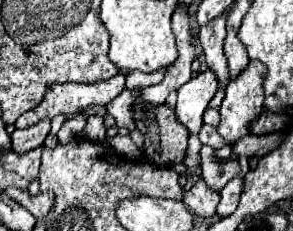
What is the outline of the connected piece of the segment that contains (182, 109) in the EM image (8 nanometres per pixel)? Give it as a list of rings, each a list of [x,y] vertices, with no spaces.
[[[211,70],[199,72],[197,76],[193,76],[187,84],[183,84],[177,90],[177,120],[191,132],[189,136],[189,150],[193,152],[193,168],[199,164],[199,130],[203,126],[203,112],[207,108],[207,104],[211,102],[211,98],[217,92],[217,78]]]

